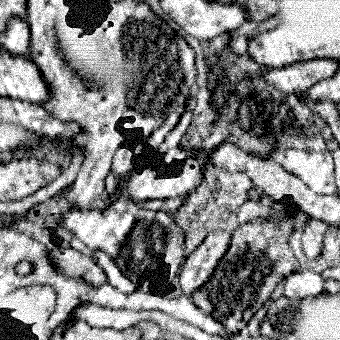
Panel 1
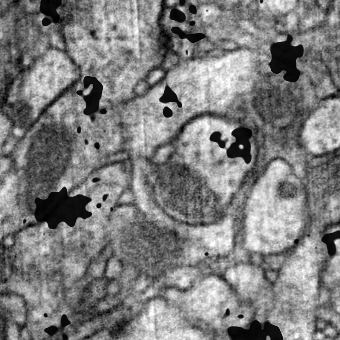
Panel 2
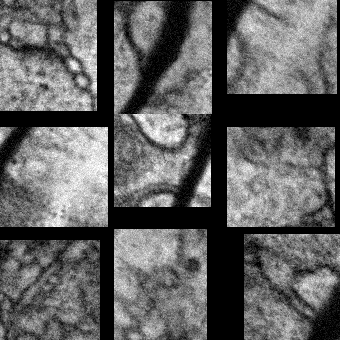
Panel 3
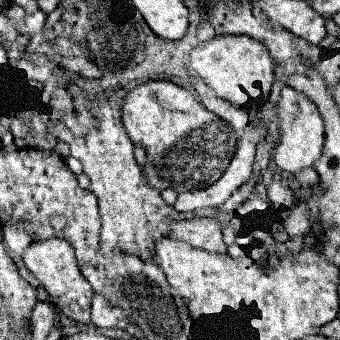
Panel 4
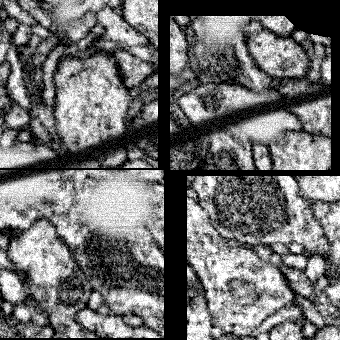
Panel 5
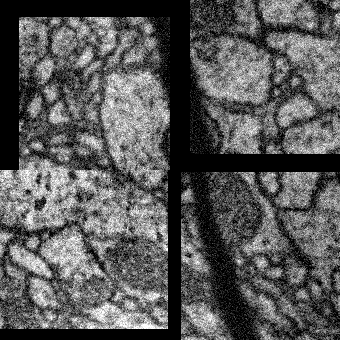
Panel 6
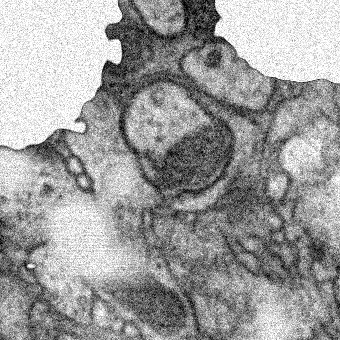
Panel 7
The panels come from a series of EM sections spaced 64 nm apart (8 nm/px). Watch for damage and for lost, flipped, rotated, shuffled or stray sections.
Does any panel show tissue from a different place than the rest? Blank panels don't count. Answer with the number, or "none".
1

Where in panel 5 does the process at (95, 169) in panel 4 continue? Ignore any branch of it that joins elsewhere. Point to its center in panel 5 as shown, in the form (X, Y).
(91, 102)

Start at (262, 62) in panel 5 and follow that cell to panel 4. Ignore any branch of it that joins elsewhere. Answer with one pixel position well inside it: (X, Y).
(299, 19)

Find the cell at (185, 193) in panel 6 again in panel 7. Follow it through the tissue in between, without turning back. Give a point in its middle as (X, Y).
(198, 203)

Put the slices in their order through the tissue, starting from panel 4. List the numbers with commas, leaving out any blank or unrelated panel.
4, 3, 7, 2, 6, 5

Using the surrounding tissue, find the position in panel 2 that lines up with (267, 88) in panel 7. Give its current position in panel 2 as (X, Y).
(270, 249)

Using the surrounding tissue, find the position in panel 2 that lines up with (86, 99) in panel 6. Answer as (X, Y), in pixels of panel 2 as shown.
(227, 35)

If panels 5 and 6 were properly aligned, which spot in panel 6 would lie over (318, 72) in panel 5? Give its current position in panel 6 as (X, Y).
(327, 27)

